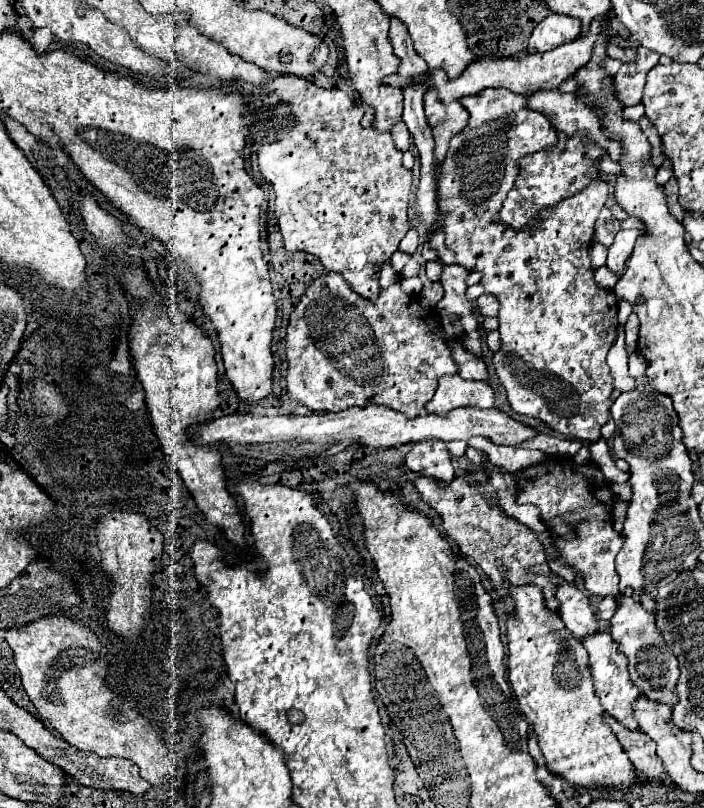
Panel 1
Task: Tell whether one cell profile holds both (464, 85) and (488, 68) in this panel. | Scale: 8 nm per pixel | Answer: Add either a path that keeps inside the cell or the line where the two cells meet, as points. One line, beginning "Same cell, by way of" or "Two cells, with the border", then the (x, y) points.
Same cell, by way of (477, 75)

